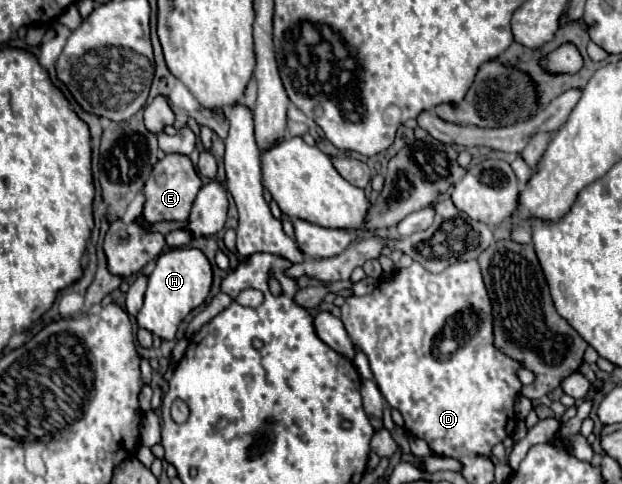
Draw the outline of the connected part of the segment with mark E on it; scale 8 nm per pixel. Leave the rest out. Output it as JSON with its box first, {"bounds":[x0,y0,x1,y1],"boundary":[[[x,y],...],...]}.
{"bounds":[143,153,201,223],"boundary":[[[171,153],[165,155],[153,169],[149,181],[145,183],[145,209],[143,209],[143,217],[149,223],[157,223],[157,221],[185,221],[189,217],[191,205],[201,189],[201,179],[191,163],[189,157],[181,157],[179,153]]]}

